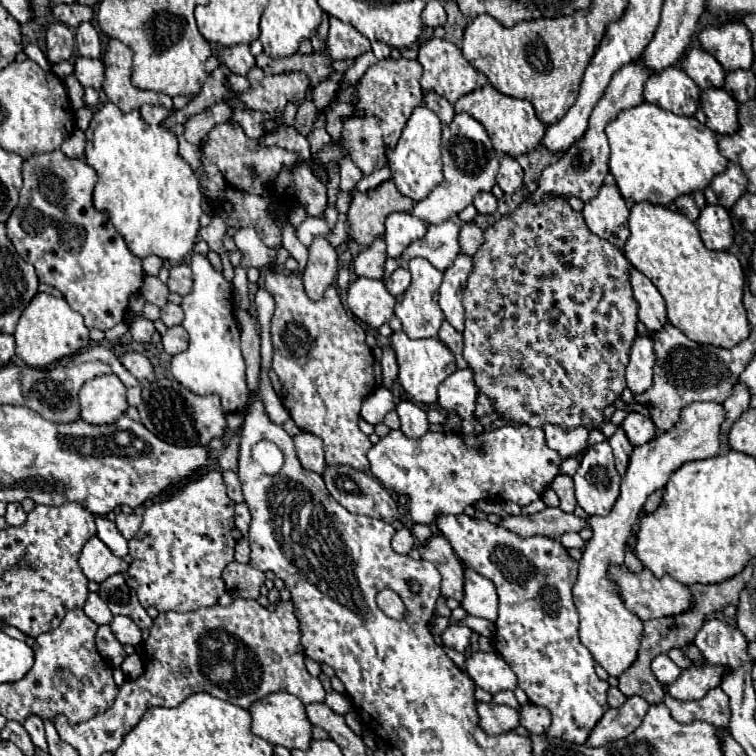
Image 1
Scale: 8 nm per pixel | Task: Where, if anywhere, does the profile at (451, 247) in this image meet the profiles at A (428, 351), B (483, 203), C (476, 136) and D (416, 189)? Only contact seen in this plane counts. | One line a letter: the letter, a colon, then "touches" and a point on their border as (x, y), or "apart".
A: apart
B: apart
C: touches (441, 221)
D: apart

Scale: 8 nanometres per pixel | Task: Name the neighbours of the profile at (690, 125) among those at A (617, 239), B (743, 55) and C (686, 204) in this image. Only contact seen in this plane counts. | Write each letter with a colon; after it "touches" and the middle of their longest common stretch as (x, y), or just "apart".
A: touches (620, 192)
B: apart
C: touches (682, 194)

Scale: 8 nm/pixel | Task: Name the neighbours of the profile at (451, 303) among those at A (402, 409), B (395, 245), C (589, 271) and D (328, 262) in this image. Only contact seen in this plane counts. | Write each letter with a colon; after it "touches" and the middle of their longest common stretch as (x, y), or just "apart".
A: apart
B: apart
C: touches (462, 294)
D: apart

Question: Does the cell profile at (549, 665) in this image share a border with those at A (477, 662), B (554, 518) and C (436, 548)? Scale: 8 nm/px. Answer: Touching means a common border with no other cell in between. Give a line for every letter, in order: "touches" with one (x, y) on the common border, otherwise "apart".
A: touches (508, 665)
B: touches (526, 536)
C: touches (453, 550)

